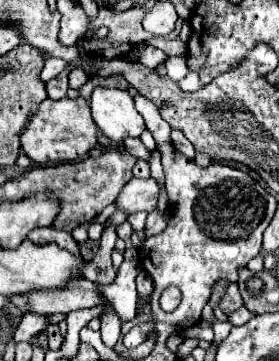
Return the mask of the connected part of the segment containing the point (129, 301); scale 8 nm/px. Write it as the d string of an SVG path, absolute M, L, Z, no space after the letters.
M124 261L120 265L120 273L116 275L114 283L108 285L98 285L98 289L104 293L104 297L108 297L108 303L114 305L114 309L122 321L130 321L136 315L136 275L138 275L140 267L138 261Z

